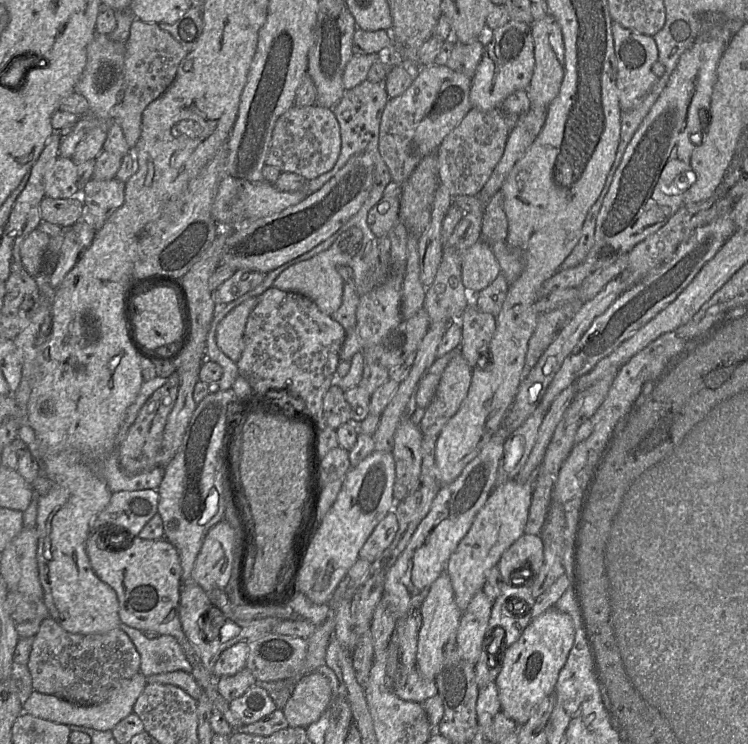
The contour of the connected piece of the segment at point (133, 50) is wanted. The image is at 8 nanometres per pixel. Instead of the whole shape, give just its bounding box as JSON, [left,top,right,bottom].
[111,19,188,150]

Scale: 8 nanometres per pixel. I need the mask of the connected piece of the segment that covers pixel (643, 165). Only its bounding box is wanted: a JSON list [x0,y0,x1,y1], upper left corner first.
[584,36,730,270]

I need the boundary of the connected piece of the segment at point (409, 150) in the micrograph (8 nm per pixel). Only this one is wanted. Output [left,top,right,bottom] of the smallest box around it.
[379,65,473,184]

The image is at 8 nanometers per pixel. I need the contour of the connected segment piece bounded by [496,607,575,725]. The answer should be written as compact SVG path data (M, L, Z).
M551 607L532 619L521 637L503 653L502 667L496 679L501 711L518 725L526 724L544 698L555 693L559 674L574 644L572 618Z

